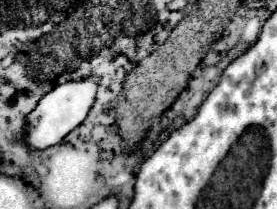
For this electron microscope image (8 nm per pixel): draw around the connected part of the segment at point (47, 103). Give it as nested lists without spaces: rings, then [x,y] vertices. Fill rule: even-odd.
[[[96,75],[56,85],[50,93],[46,93],[40,99],[40,103],[32,111],[32,115],[28,115],[26,143],[32,149],[44,149],[44,147],[52,147],[52,145],[60,143],[72,129],[76,129],[86,119],[86,115],[90,113],[94,101],[96,101],[96,91],[98,91],[98,77]]]

